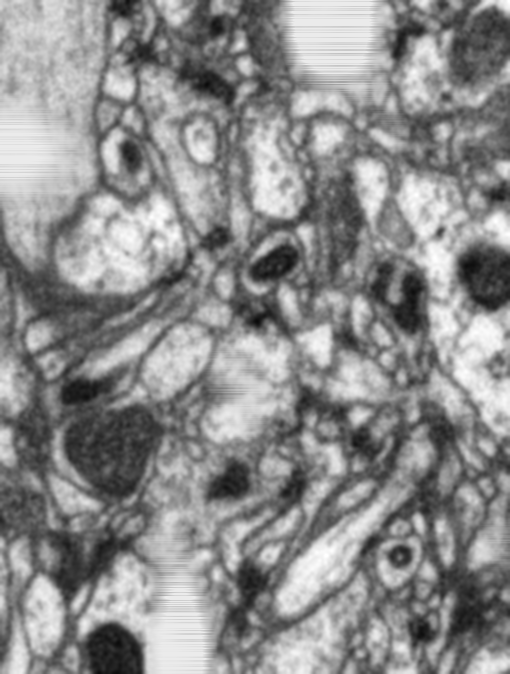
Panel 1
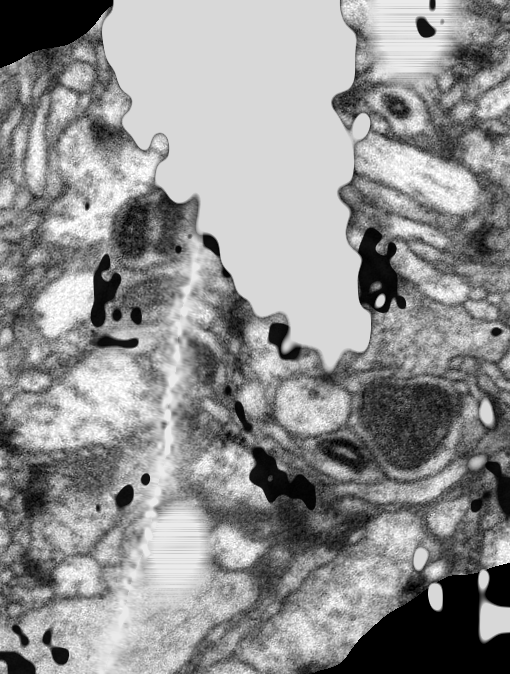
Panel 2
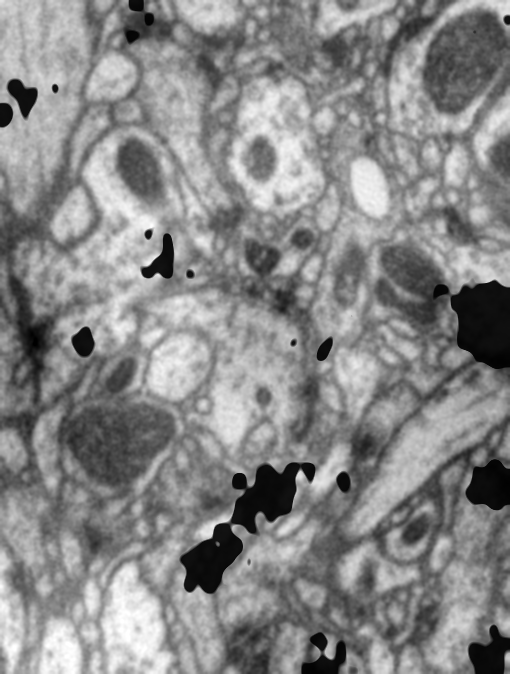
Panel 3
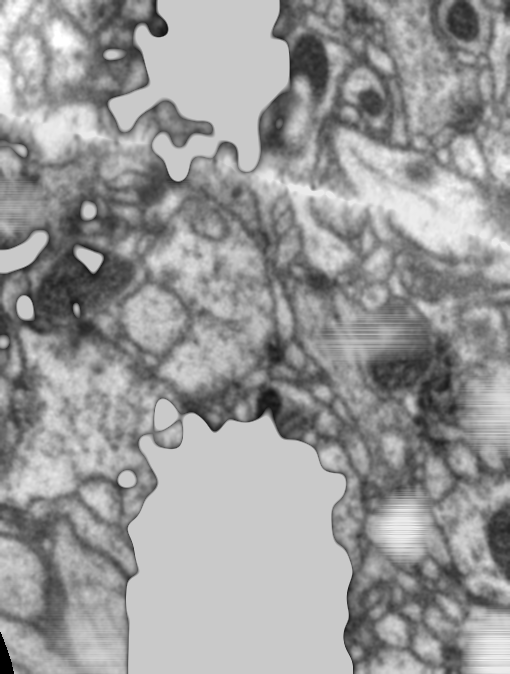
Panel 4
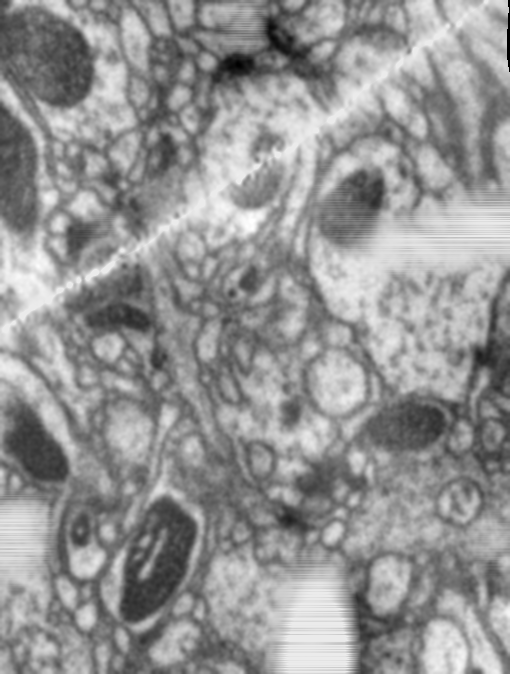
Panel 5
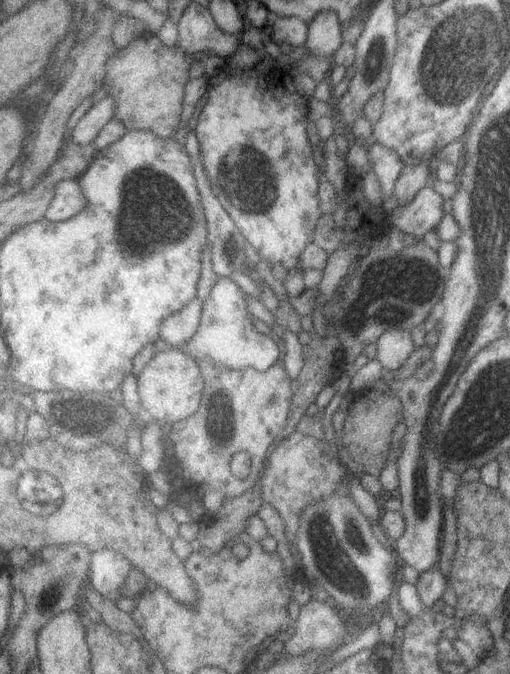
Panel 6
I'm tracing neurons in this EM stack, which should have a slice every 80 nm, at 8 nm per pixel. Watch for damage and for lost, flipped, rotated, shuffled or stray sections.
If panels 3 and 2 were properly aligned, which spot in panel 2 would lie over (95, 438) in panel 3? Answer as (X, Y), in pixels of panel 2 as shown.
(405, 447)

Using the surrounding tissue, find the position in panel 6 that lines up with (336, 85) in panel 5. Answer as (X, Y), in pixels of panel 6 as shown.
(188, 94)

